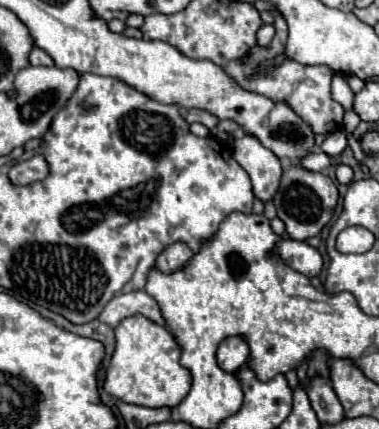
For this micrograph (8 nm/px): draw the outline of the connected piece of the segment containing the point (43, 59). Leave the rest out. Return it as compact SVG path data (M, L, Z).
M35 47L35 49L31 51L31 55L29 55L29 63L31 63L31 65L53 65L53 59L51 59L43 49Z

